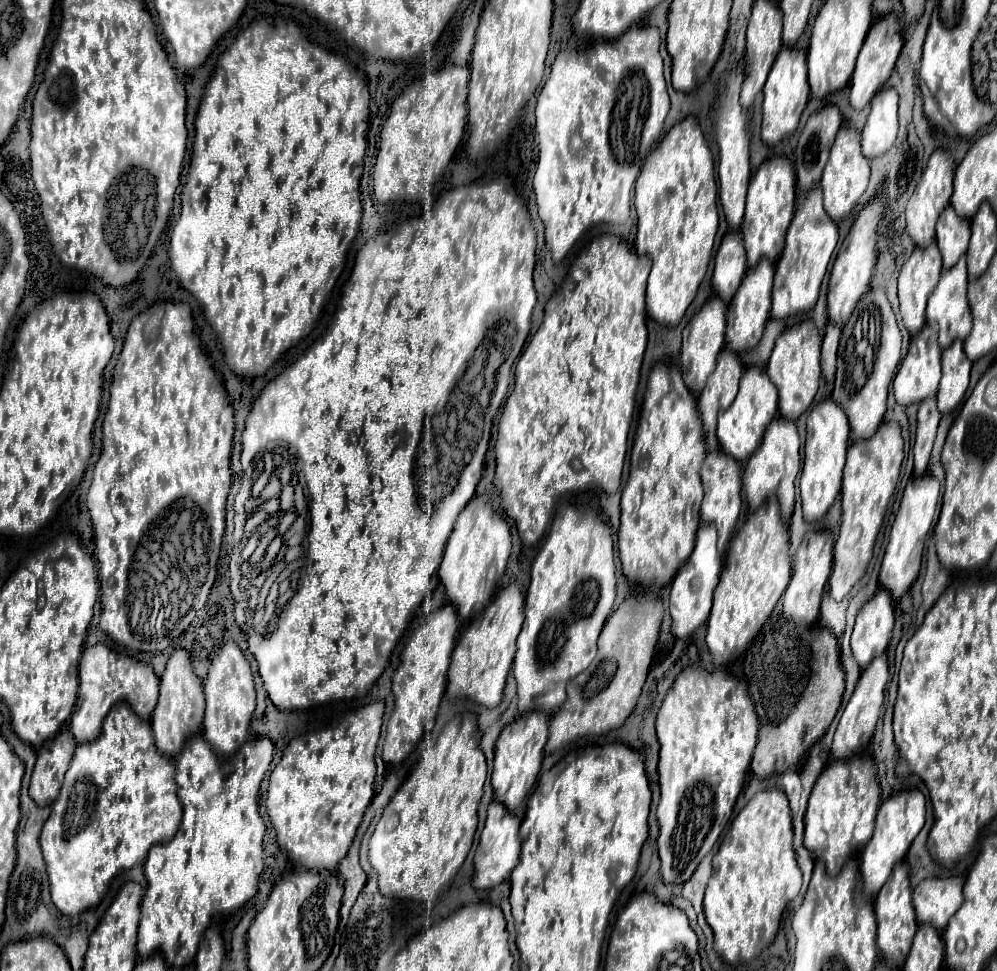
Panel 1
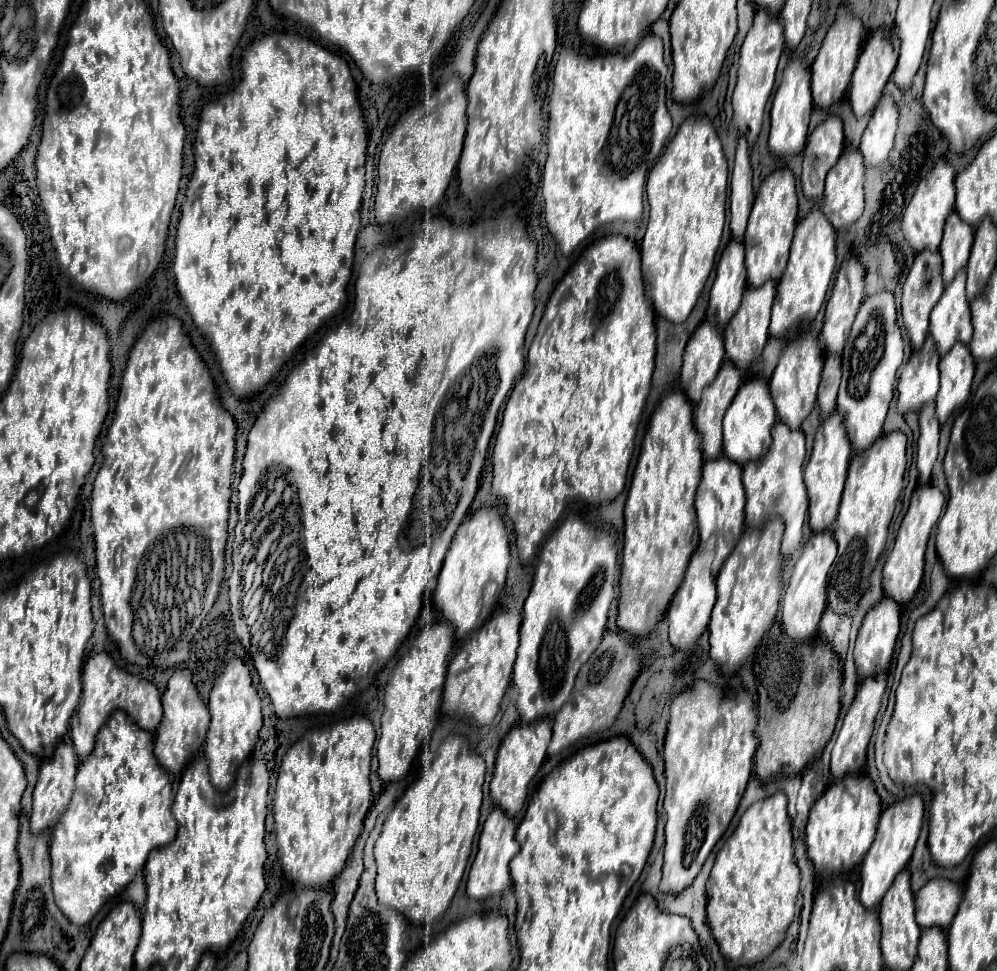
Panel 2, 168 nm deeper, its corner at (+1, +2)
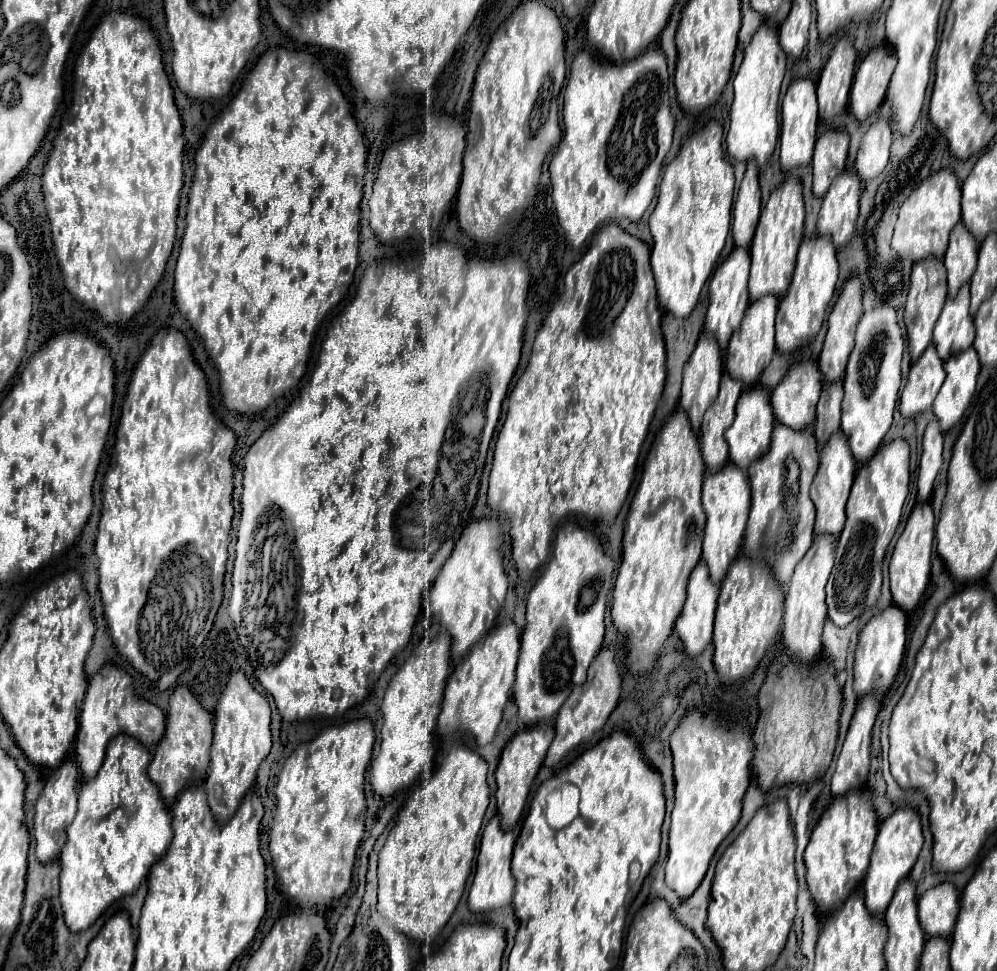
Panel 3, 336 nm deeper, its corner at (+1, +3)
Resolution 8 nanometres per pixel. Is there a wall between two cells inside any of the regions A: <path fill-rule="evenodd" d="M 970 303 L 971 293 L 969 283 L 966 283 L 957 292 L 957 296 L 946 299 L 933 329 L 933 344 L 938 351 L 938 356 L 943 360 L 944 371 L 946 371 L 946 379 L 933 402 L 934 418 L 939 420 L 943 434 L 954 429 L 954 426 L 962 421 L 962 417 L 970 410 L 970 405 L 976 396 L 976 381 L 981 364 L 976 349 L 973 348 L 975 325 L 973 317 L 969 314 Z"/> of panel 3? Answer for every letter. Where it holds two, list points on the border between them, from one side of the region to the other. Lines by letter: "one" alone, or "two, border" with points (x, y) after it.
A: two, border (972, 347), (956, 351), (943, 361)

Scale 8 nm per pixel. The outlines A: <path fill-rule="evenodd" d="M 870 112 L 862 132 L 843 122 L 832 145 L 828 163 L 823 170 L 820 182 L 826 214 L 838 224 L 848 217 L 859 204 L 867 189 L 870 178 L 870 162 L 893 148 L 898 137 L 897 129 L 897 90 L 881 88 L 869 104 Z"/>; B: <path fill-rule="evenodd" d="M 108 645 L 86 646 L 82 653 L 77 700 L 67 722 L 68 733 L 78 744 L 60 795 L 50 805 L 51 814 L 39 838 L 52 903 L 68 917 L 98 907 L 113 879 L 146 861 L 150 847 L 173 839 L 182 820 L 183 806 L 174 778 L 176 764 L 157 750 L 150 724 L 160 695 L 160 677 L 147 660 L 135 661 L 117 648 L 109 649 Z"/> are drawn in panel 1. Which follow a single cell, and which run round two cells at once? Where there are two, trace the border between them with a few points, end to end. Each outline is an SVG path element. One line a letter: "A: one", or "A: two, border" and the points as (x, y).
A: two, border (860, 132), (862, 154), (870, 161)
B: two, border (149, 722), (120, 699), (104, 716), (101, 732), (91, 741), (78, 744)

